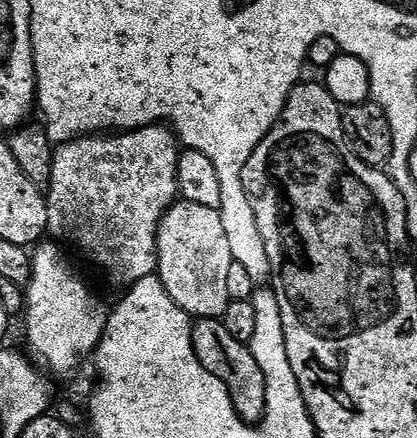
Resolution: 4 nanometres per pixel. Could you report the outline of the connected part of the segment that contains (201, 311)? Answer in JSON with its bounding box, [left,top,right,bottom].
[156,201,232,319]

